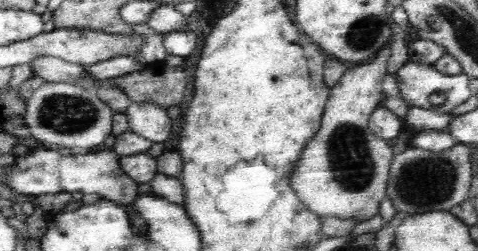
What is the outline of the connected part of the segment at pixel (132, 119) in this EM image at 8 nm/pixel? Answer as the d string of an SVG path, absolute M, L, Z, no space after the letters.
M131 102L124 110L129 131L139 137L165 142L171 135L171 119L167 111L149 102Z

